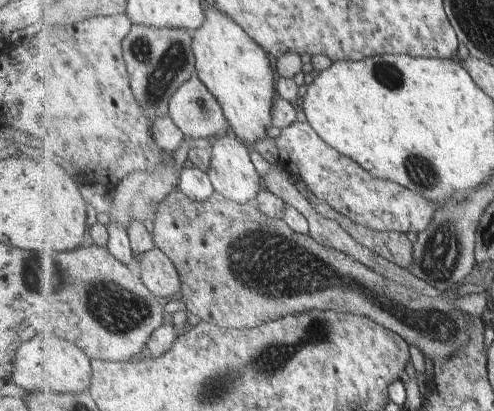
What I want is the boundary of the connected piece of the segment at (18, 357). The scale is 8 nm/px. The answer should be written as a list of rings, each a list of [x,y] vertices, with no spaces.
[[[39,336],[22,342],[17,348],[13,362],[11,382],[21,387],[25,393],[33,394],[37,391],[76,393],[87,390],[93,378],[91,358],[86,350],[81,350],[75,342],[69,342],[59,336]]]

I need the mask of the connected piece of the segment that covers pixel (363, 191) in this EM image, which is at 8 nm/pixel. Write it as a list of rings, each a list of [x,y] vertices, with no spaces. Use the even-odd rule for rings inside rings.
[[[297,121],[282,129],[275,144],[281,152],[278,159],[281,167],[284,164],[289,174],[308,184],[322,201],[328,202],[335,210],[374,231],[418,234],[430,225],[441,205],[462,201],[469,196],[469,193],[463,193],[455,195],[451,201],[432,201],[400,184],[373,178],[368,170],[325,142],[309,122]]]

